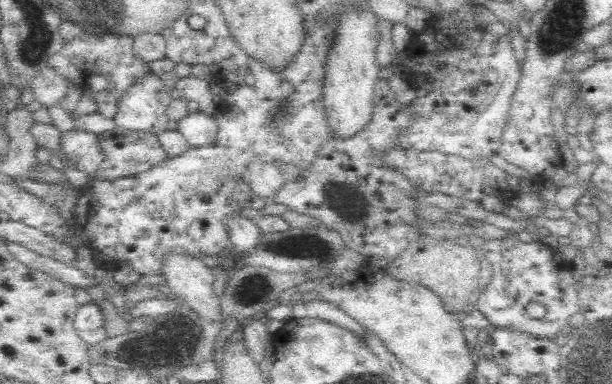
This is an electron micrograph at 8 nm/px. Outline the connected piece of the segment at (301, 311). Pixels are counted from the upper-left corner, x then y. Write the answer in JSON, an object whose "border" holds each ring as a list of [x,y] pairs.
{"border":[[[305,298],[293,307],[293,319],[314,319],[315,321],[332,323],[335,327],[346,329],[346,331],[350,331],[353,335],[356,335],[356,338],[362,340],[365,347],[372,352],[372,348],[368,344],[368,331],[364,327],[360,327],[354,319],[345,315],[340,308],[332,304],[320,302],[316,299],[313,301],[307,300]]]}

